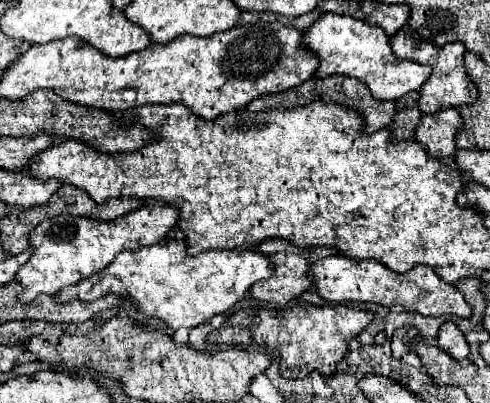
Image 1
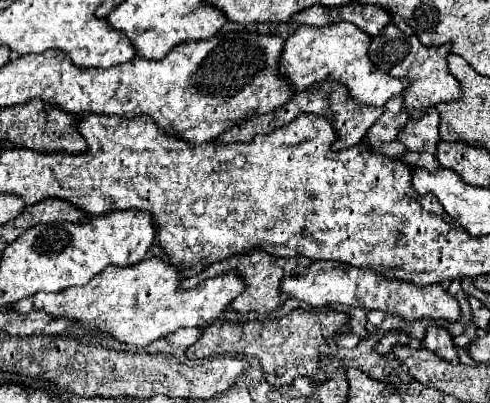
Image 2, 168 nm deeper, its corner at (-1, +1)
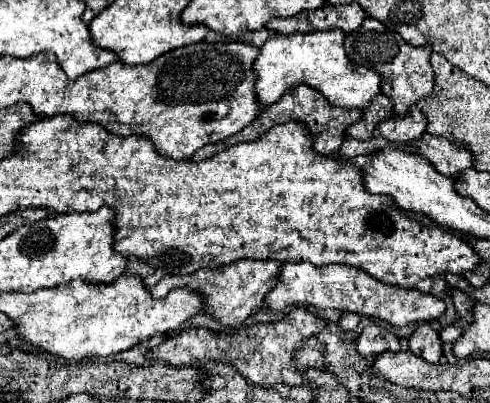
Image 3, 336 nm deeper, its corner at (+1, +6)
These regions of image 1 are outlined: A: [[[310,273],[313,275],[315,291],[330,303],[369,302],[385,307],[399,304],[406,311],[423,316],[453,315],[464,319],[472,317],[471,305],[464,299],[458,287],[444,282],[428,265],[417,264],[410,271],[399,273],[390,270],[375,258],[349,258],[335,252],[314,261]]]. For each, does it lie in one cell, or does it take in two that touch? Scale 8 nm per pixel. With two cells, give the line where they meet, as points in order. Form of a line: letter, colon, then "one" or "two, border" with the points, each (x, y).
A: one

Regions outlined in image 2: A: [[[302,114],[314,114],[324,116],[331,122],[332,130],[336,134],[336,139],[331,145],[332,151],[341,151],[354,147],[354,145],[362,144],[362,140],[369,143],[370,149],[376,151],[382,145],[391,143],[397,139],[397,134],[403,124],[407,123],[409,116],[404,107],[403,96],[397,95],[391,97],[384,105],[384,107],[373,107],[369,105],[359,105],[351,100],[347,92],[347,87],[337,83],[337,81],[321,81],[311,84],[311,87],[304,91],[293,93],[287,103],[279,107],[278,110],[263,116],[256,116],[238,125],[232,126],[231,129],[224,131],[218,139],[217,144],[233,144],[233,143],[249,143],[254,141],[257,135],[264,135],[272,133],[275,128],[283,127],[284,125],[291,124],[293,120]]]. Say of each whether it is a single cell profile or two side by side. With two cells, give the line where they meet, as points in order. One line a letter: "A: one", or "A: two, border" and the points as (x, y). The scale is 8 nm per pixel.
A: two, border (382, 108), (376, 121), (366, 131), (365, 138)

